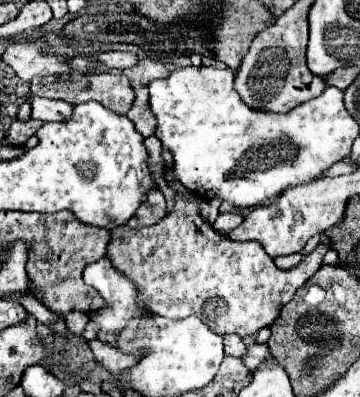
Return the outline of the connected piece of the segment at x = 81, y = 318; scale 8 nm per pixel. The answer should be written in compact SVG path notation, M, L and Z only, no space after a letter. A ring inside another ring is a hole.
M73 311L73 313L67 313L65 319L67 319L69 331L71 331L73 335L81 337L83 331L85 331L85 325L87 325L87 321L89 321L89 315L85 315L85 313L81 313L81 311Z

